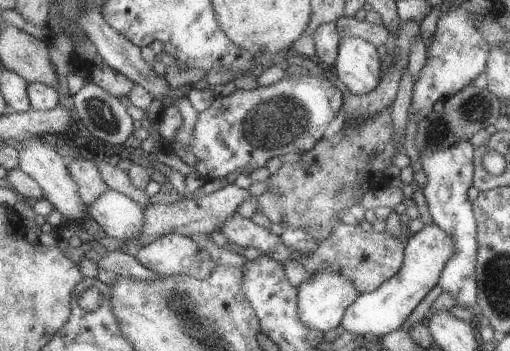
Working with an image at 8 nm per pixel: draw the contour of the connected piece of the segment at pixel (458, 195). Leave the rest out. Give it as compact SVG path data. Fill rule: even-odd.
M459 139L454 142L451 147L430 149L425 147L422 151L418 152L419 162L422 166L422 171L426 176L426 184L422 189L422 194L428 206L428 213L435 223L442 231L452 236L454 240L454 251L451 258L444 264L443 270L440 272L437 279L437 285L442 288L442 292L455 297L456 304L467 306L473 310L476 307L476 278L475 278L475 265L476 265L476 222L472 211L472 206L467 201L467 188L472 186L472 172L473 172L473 151L472 146L468 140Z

